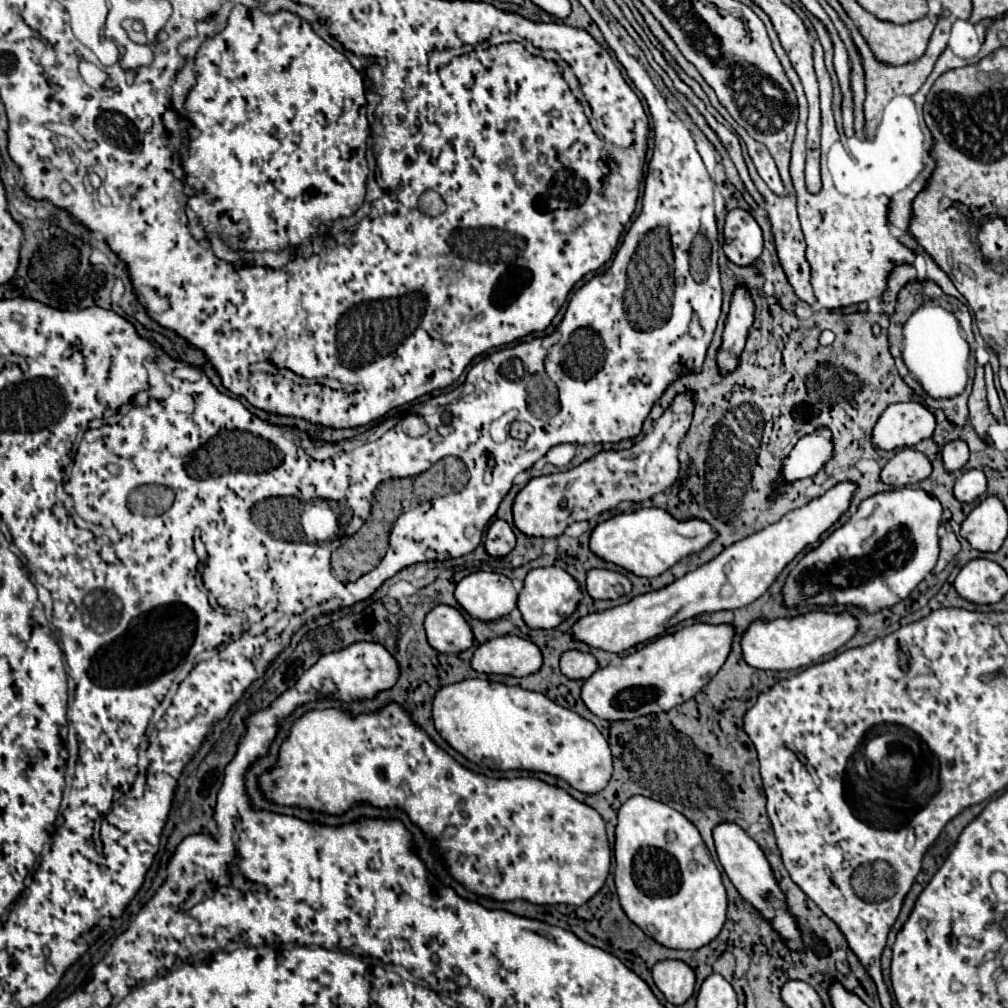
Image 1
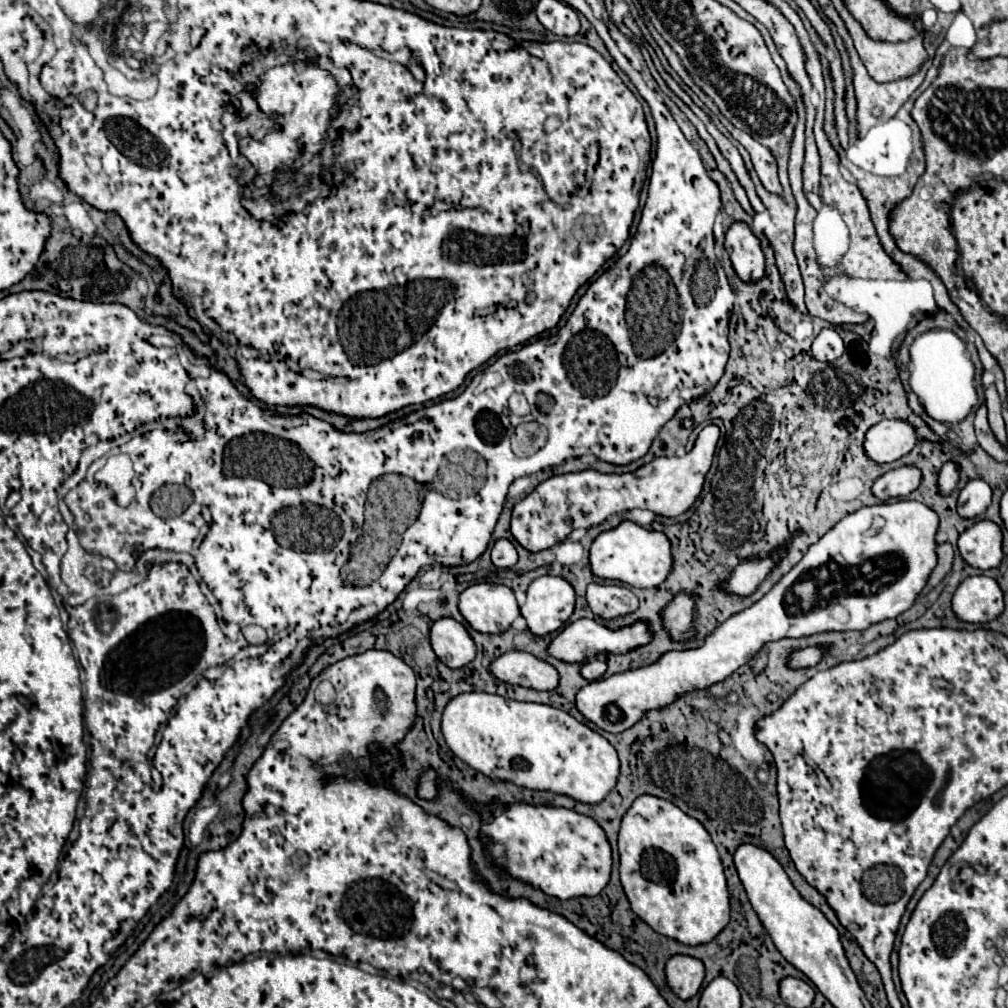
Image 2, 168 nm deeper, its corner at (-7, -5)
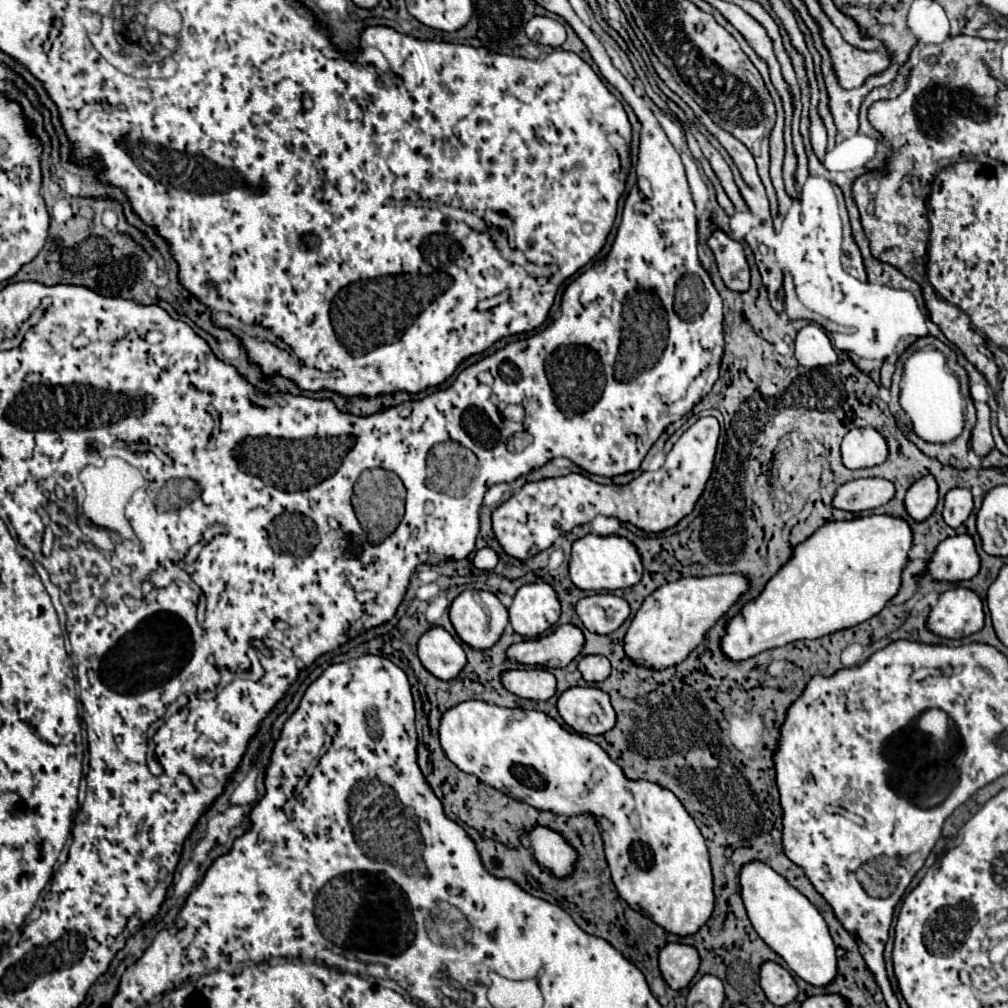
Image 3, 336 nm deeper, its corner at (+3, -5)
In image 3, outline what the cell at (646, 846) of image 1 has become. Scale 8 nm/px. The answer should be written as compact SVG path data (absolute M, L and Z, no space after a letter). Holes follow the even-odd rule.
M466 700L442 714L438 732L448 760L462 772L478 776L484 784L516 800L528 802L534 808L564 816L586 814L588 808L596 816L604 838L604 852L612 872L612 882L620 898L626 900L632 910L652 918L652 922L676 936L696 934L708 922L714 910L714 884L706 840L692 816L670 790L646 780L628 780L622 768L610 760L596 742L578 732L566 730L554 718L538 710L500 708L482 700Z

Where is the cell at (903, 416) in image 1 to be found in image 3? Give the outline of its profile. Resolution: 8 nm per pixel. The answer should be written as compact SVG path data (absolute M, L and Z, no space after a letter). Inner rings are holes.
M870 426L850 430L842 440L842 462L846 468L878 466L888 458L888 442Z

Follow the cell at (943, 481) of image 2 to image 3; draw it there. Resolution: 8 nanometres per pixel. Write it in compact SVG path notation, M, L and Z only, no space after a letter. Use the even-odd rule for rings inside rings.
M932 474L920 478L918 482L914 482L910 486L910 490L906 492L906 510L914 520L926 520L936 504L938 504L938 486L936 486L936 478L932 478Z

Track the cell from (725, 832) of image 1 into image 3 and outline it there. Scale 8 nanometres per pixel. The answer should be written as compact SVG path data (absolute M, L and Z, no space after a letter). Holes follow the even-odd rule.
M764 862L744 864L740 870L740 886L748 918L758 936L784 958L796 976L818 988L828 986L838 974L836 946L824 918L810 904L810 900Z

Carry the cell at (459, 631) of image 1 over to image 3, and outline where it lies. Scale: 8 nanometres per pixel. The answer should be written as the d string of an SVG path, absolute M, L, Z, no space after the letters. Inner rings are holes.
M432 626L418 640L418 658L440 680L452 680L466 664L462 646L442 626Z

